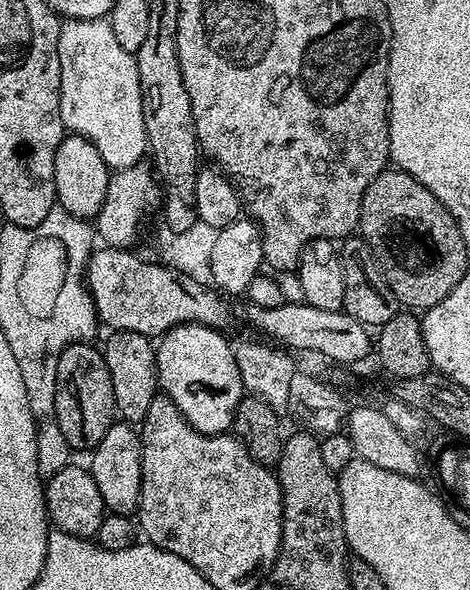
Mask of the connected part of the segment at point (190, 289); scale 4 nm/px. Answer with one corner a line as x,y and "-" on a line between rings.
101,246
90,255
83,279
93,299
98,321
104,327
106,324
109,330
134,332
150,338
160,338
180,324
202,324
218,330
228,329
228,324
233,320
233,312
228,304
230,301
216,287
208,283
200,284
177,269
169,268
156,259
144,260
135,253
127,248

